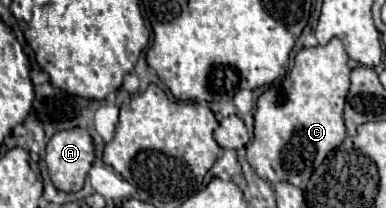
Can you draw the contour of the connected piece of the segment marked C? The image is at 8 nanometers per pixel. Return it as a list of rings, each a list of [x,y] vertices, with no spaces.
[[[332,39],[328,45],[300,49],[292,71],[258,97],[254,143],[246,147],[246,161],[252,169],[270,183],[284,181],[302,189],[326,155],[346,137],[342,111],[348,89],[348,55],[338,39]]]

